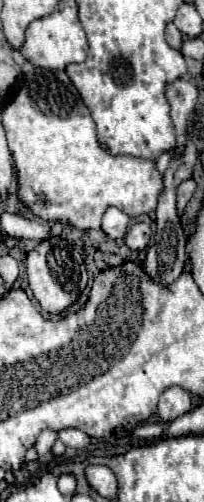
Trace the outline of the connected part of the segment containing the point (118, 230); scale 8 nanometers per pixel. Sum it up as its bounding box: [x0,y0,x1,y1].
[101,213,131,239]

